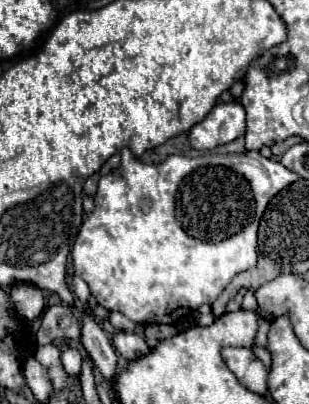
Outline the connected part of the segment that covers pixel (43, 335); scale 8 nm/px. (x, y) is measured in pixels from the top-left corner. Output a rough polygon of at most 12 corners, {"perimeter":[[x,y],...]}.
{"perimeter":[[69,305],[45,311],[37,343],[53,337],[79,339],[79,321]]}

